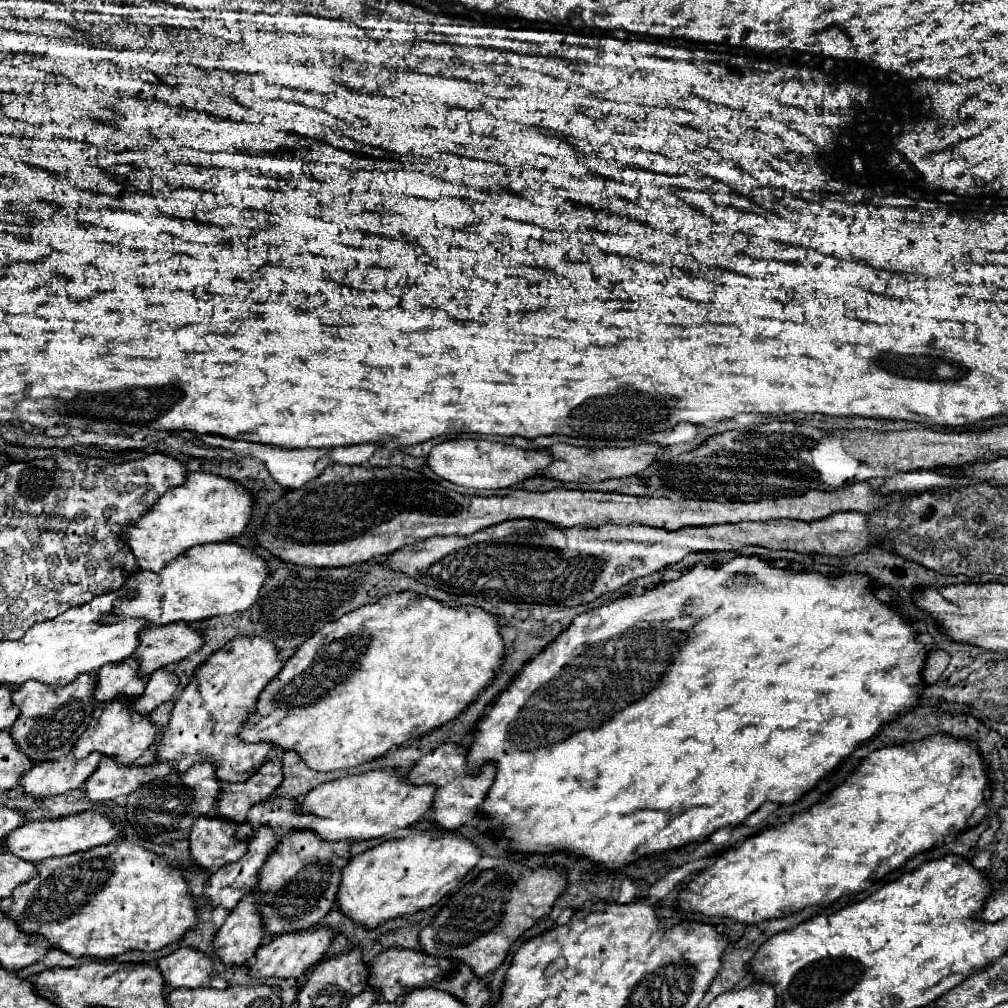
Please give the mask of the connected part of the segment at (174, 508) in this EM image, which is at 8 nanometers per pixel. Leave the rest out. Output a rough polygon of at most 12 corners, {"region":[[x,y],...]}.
{"region":[[189,472],[121,538],[159,572],[191,546],[239,536],[253,498]]}

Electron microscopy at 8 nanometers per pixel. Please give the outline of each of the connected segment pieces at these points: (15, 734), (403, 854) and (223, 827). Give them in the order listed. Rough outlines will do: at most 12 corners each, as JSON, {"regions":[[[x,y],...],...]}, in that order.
{"regions":[[[95,676],[13,688],[9,734],[31,762],[69,756],[95,710]],[[417,832],[353,856],[337,908],[367,930],[435,906],[479,860]],[[199,818],[189,832],[189,860],[215,870],[239,860],[247,842],[235,822]]]}

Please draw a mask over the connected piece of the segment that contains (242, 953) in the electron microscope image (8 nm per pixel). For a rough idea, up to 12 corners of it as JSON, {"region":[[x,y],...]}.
{"region":[[247,894],[217,930],[213,950],[241,966],[261,944],[261,914]]}

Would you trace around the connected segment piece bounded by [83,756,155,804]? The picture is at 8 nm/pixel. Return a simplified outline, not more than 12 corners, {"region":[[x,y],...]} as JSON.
{"region":[[103,758],[85,782],[85,798],[103,804],[151,782],[153,766]]}

